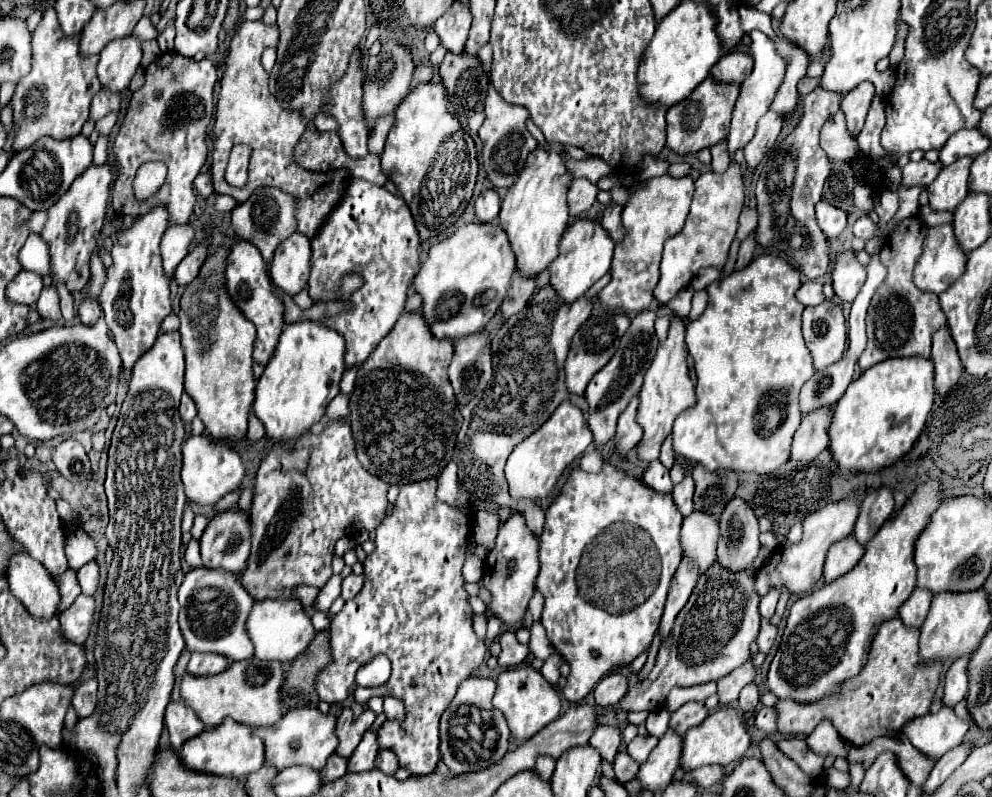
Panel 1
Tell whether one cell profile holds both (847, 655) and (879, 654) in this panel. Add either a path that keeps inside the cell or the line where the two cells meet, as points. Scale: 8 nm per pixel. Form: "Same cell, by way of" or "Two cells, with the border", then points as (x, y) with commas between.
Two cells, with the border (817, 701), (835, 691), (837, 685), (860, 673), (860, 670), (866, 665), (870, 646), (880, 624), (886, 620), (899, 617)

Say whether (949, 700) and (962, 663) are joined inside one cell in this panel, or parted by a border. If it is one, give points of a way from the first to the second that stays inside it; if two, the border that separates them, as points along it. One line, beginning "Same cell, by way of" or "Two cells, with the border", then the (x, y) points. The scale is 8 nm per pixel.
Same cell, by way of (958, 682)

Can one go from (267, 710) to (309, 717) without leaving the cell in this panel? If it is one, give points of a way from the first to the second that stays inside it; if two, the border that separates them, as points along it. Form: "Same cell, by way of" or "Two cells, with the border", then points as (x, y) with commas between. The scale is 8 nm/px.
Two cells, with the border (254, 727), (275, 726), (280, 721), (280, 718), (282, 718), (285, 712)

